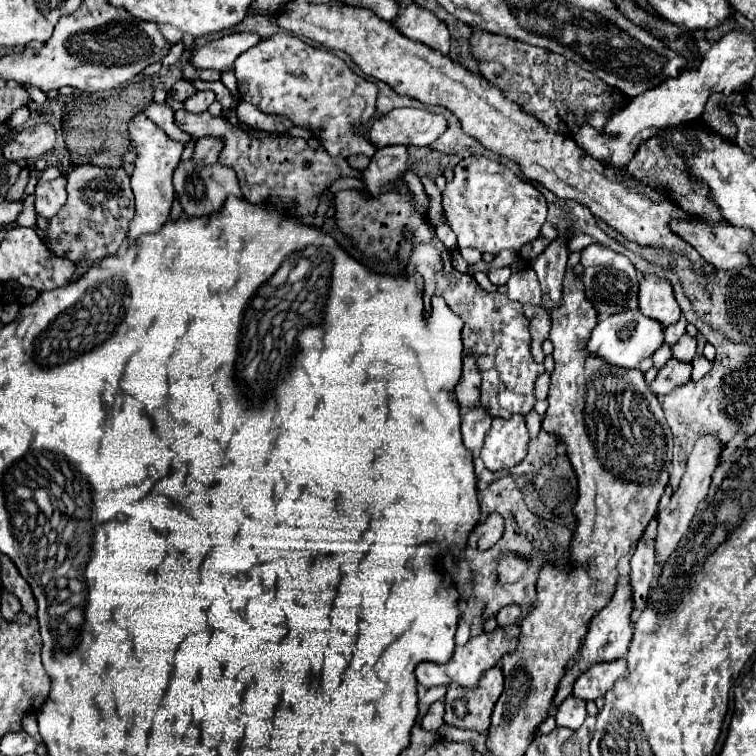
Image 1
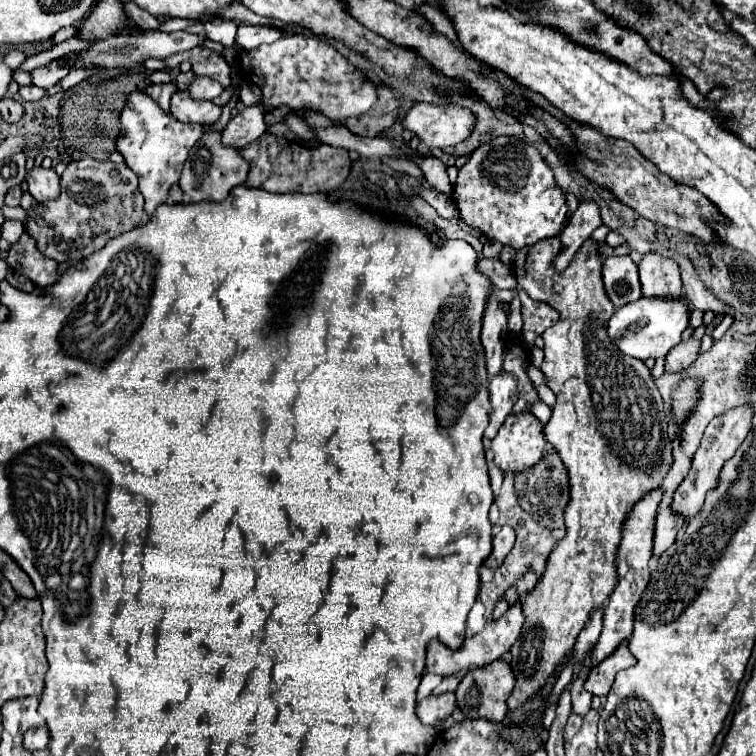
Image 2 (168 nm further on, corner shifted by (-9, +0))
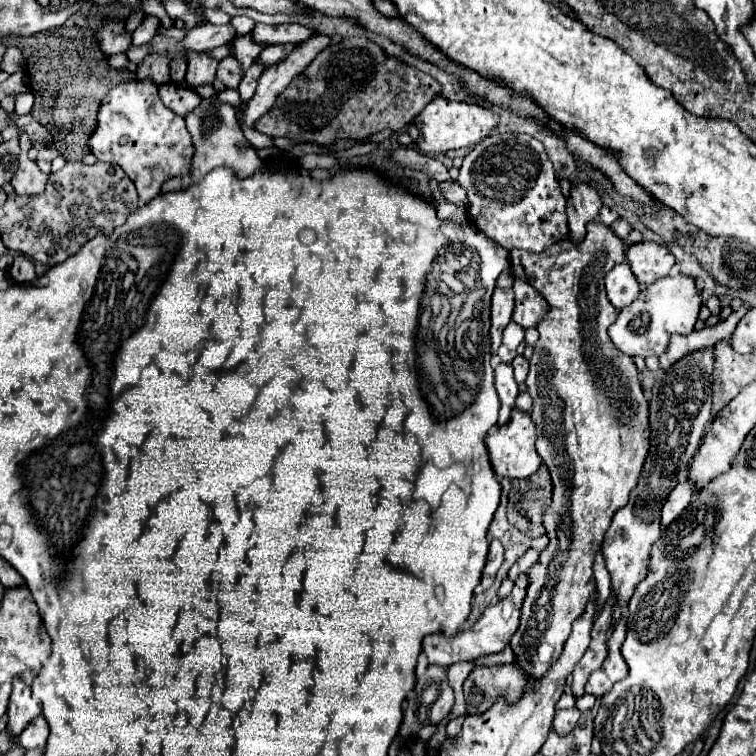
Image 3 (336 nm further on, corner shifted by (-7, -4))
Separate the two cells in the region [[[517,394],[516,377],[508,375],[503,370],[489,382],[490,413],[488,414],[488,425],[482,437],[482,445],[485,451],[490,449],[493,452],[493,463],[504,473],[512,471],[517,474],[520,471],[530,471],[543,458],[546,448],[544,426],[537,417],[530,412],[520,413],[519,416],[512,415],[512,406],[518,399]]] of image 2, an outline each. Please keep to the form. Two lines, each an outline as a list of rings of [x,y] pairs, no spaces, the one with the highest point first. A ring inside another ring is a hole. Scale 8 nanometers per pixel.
[[[501,371],[493,377],[488,385],[488,396],[490,397],[490,413],[488,414],[488,425],[484,430],[482,445],[485,451],[489,451],[492,439],[502,429],[507,416],[512,414],[512,406],[518,399],[518,388],[516,377]]]
[[[530,412],[507,416],[502,429],[492,439],[493,463],[504,473],[530,471],[545,452],[543,428]]]

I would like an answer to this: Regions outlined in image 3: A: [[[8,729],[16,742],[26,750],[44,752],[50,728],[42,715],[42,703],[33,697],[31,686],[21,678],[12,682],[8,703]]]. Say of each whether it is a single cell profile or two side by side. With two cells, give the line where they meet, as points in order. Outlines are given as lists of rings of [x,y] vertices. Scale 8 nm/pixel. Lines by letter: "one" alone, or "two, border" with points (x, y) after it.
A: two, border (41, 715), (39, 714), (17, 736), (16, 740)

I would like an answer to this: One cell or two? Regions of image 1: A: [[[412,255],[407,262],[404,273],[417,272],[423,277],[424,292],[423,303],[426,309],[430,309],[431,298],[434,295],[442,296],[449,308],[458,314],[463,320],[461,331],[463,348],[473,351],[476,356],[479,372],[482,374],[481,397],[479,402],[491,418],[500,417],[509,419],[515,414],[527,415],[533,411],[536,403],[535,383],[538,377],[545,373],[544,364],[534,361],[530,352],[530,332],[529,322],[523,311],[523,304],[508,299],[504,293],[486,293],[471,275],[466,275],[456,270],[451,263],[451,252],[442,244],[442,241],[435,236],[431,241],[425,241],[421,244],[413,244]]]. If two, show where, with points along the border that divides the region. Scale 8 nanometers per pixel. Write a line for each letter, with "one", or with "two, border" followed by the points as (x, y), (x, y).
A: one

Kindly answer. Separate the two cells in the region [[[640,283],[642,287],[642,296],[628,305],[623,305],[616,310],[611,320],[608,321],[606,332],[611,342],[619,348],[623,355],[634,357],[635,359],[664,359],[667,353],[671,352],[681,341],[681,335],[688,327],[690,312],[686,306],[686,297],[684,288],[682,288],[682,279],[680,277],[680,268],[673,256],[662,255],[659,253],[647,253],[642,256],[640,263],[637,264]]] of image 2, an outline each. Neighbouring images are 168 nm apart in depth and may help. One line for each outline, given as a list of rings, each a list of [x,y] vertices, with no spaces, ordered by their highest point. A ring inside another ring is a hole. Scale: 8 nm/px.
[[[647,253],[637,264],[642,296],[680,300],[684,296],[680,268],[673,256]]]
[[[641,296],[638,301],[623,305],[615,311],[607,323],[607,335],[623,355],[643,361],[664,359],[682,341],[681,335],[688,327],[690,312],[685,302],[685,296],[680,300]]]

